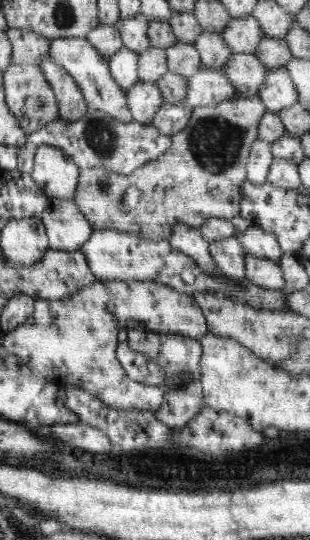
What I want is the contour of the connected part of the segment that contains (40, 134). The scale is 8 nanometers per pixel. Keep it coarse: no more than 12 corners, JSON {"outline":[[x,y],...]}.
{"outline":[[87,110],[27,134],[16,169],[30,176],[39,145],[79,168],[118,174],[171,147],[153,123]]}

